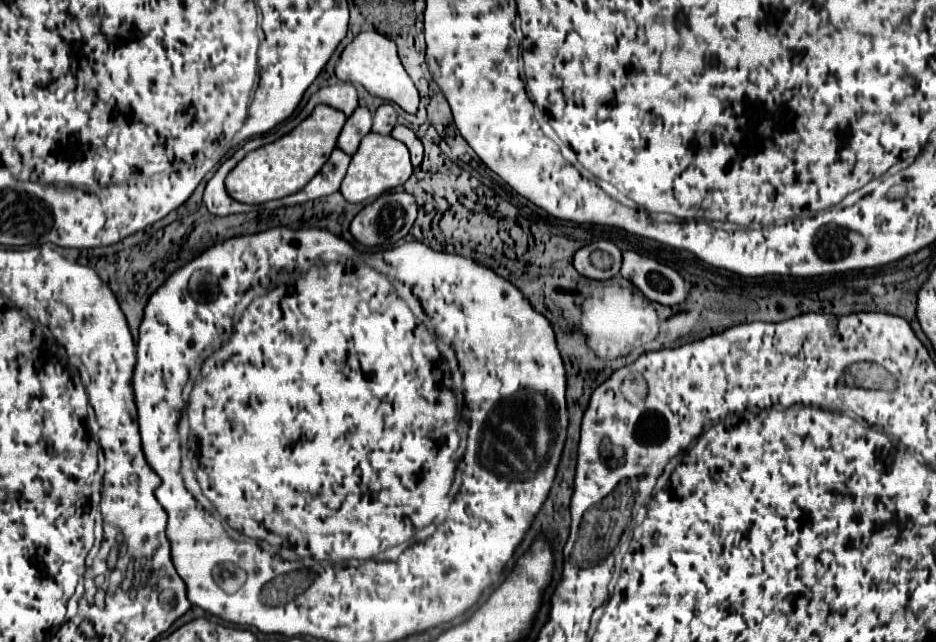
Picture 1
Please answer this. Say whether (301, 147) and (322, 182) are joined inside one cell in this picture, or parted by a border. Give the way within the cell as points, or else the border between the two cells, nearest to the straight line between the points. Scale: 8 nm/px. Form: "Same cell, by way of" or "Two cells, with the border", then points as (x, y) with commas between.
Two cells, with the border (255, 205), (264, 205), (265, 203), (291, 196), (302, 190), (320, 172), (324, 164), (329, 160), (330, 154), (337, 147)

